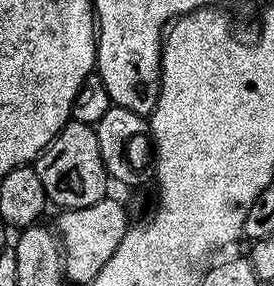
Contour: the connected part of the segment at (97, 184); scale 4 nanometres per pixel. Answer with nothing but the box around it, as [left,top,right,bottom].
[35,120,107,210]

